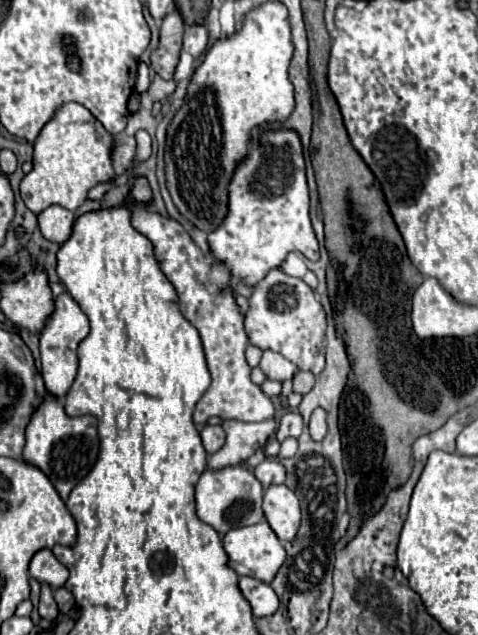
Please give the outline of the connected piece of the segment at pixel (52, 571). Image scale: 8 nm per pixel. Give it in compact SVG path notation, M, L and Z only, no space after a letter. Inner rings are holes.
M40 549L30 561L30 577L50 587L62 587L68 577L68 569L54 557L50 549Z

